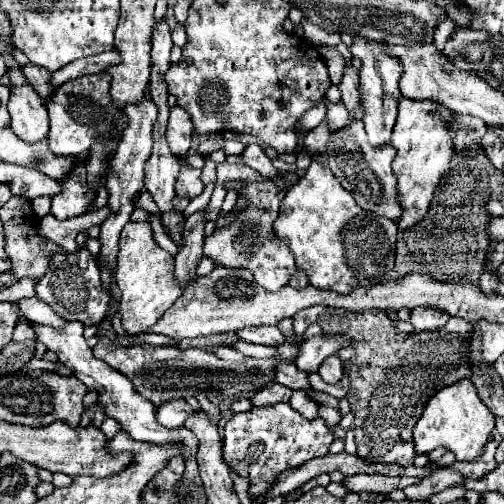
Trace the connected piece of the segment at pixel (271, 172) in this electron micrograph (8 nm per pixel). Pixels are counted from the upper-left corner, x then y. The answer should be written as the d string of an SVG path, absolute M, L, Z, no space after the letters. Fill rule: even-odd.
M258 144L246 146L246 150L240 154L240 158L242 158L242 162L244 162L246 166L258 170L258 172L260 172L262 176L266 176L266 178L274 178L274 176L280 174L280 172L272 166L270 158L264 154L264 150L262 150Z

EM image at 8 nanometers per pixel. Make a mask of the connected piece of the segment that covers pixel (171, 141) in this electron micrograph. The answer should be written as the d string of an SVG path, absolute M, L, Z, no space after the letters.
M174 106L170 108L170 120L168 120L168 130L166 130L166 140L172 150L172 154L182 156L190 150L192 146L192 120L184 108Z

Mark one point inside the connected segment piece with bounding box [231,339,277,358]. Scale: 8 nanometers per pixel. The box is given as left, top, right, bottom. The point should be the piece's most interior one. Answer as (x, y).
(248, 349)

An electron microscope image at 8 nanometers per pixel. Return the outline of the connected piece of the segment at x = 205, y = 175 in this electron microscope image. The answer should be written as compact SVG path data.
M206 160L206 166L202 168L200 180L202 180L202 184L214 184L216 182L216 164L212 160Z

